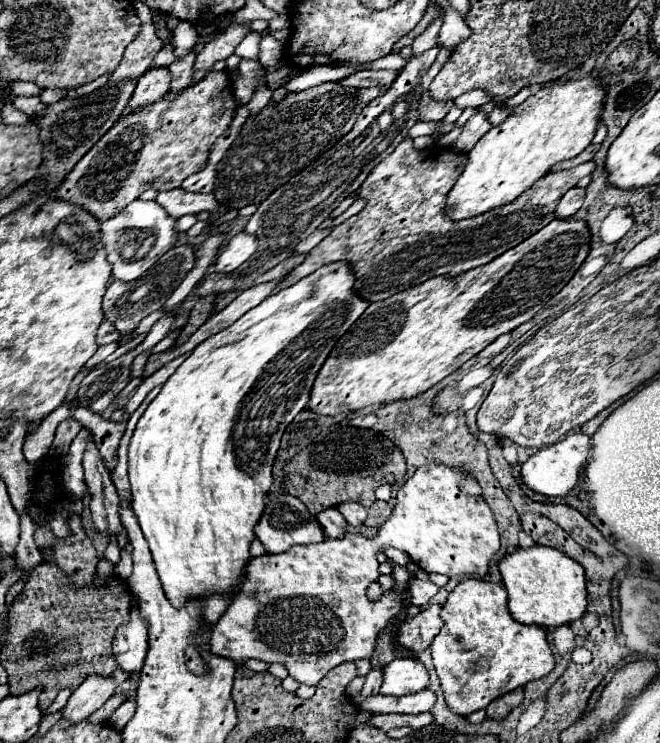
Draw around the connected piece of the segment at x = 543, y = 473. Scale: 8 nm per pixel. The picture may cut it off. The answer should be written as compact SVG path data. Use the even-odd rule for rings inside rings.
M572 433L566 439L562 439L560 443L540 449L526 463L522 463L522 481L532 491L542 493L546 497L564 497L576 487L578 477L580 477L580 469L584 467L588 455L590 455L590 437L582 435L582 433Z

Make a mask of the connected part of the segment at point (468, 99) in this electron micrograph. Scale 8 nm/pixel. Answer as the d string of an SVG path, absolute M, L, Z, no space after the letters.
M474 89L474 91L468 91L468 93L460 95L460 97L456 97L456 99L454 99L454 105L466 109L466 107L478 107L478 105L484 105L484 103L488 103L488 101L494 101L494 99L492 99L486 91Z

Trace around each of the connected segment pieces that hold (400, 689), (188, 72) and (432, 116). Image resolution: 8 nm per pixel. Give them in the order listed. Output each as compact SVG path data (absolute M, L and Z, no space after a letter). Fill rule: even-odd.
M396 657L384 669L382 695L410 695L428 687L428 671L418 659L412 657Z
M188 53L186 57L174 61L174 63L168 67L168 71L170 71L170 75L172 75L170 91L178 93L178 91L182 91L182 89L190 83L190 77L192 77L192 73L194 73L194 59L196 59L196 55L194 55L194 53Z
M422 99L418 109L418 121L442 121L450 109L452 109L452 101Z

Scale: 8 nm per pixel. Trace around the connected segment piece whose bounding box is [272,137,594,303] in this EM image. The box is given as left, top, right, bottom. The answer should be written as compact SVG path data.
M406 137L390 157L370 171L362 187L356 191L358 199L366 199L366 207L342 225L334 227L272 293L294 285L318 267L336 261L344 261L352 267L356 277L354 293L368 303L384 301L436 275L460 275L496 259L546 227L554 219L554 209L562 195L572 189L578 179L594 171L594 161L566 171L550 171L518 199L494 211L486 211L486 215L452 221L446 219L444 213L446 195L454 187L466 163L466 153L456 153L452 147L440 145L414 149L412 139Z

